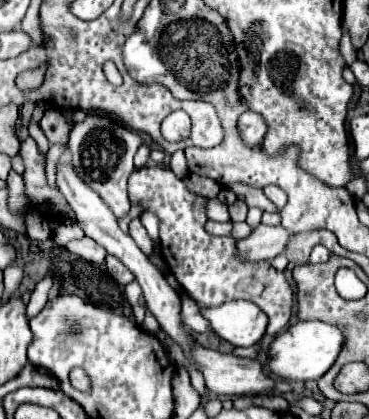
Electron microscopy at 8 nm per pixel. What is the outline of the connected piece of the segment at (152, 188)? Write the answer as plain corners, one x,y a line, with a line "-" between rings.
142,167
128,179
130,201
142,203
148,211
160,217
160,253
164,263
186,293
200,305
218,305
232,299
248,299
256,303
270,319
266,335
274,337
280,333
292,315
294,291
286,275
274,269
268,261
246,261
236,253
234,237
214,237
204,225
206,197
192,193
182,179
178,179
166,167

